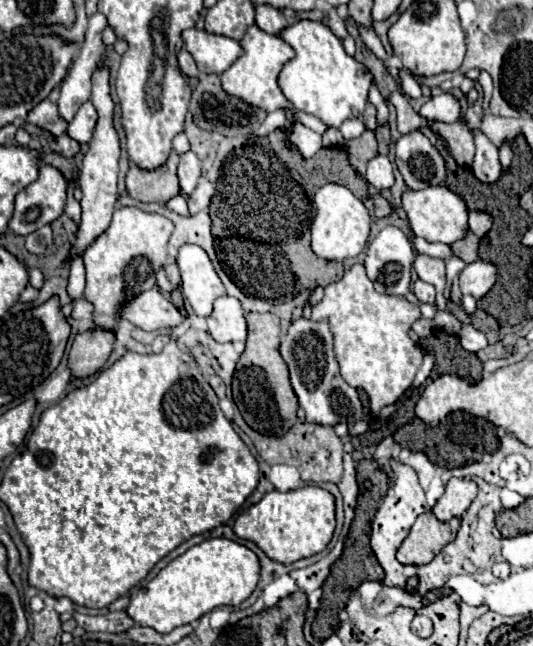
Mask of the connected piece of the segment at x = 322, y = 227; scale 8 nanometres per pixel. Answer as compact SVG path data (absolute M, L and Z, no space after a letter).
M326 184L316 192L314 204L316 204L316 218L312 222L312 250L314 250L314 254L318 254L320 258L338 260L338 262L358 256L368 242L370 224L372 224L370 212L362 204L362 200L358 200L342 184Z

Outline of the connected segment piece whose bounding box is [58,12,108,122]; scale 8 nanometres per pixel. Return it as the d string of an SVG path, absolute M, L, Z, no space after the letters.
M96 12L88 20L88 30L86 30L86 40L78 52L78 56L72 60L68 74L62 80L60 86L60 100L58 100L58 110L64 120L72 120L76 110L90 100L92 94L92 74L94 70L102 64L102 30L106 28L104 14Z

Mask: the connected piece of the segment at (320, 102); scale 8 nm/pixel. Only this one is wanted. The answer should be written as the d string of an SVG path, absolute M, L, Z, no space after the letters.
M298 20L280 32L280 36L294 48L296 58L284 64L278 84L288 102L306 114L320 118L326 126L340 128L348 118L362 116L368 104L368 90L374 84L374 76L344 52L342 40L338 40L328 26L312 20Z

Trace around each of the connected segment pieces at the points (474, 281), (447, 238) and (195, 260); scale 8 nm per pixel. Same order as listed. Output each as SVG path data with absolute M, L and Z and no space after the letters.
M476 260L460 272L462 294L470 294L476 300L486 296L486 292L494 286L494 282L496 282L496 268L494 264L484 260Z
M424 188L420 192L406 190L402 194L402 206L408 214L410 226L416 236L424 238L426 242L444 242L454 244L462 240L468 232L468 208L460 196L456 196L452 190L444 188Z
M186 244L178 250L176 264L180 268L186 302L196 316L208 318L212 314L214 300L226 294L226 288L218 278L208 254L200 246Z

